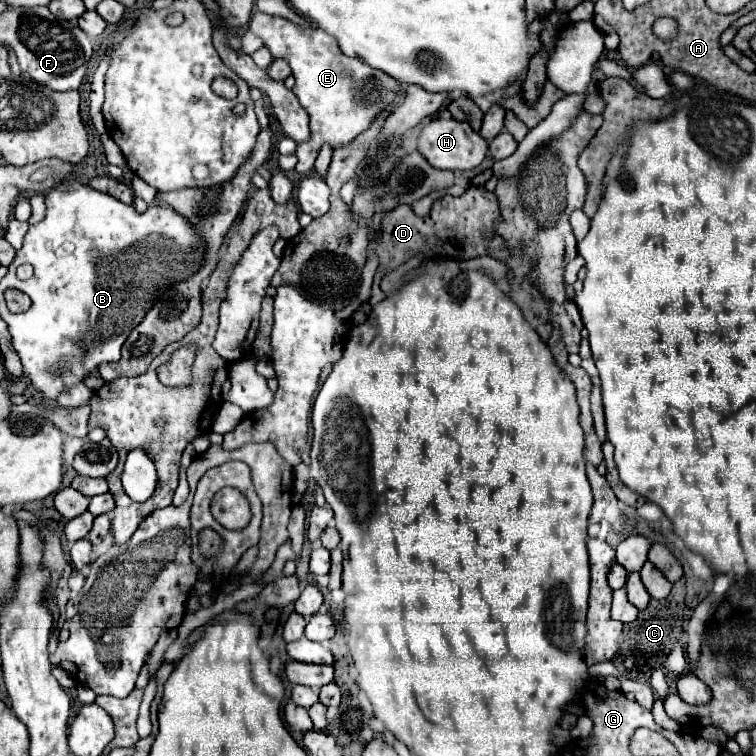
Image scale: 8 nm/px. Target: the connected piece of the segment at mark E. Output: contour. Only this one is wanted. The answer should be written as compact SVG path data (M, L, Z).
M261 12L253 14L249 30L263 40L273 58L289 62L295 76L293 94L309 114L311 140L299 144L295 152L299 158L295 170L299 174L309 174L313 170L315 158L323 142L329 142L333 148L339 144L349 144L357 134L369 128L369 122L373 122L373 118L383 108L397 100L397 94L401 90L397 80L383 74L381 70L365 66L357 58L345 58L335 38L331 38L323 30L303 30L291 20L273 18Z

